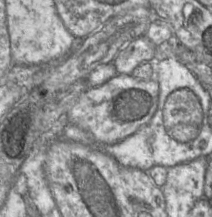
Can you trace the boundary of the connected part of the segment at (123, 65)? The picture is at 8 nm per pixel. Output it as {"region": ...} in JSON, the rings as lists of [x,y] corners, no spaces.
{"region":[[[145,35],[129,42],[112,62],[117,73],[131,75],[137,66],[149,63],[154,58],[156,47]]]}

